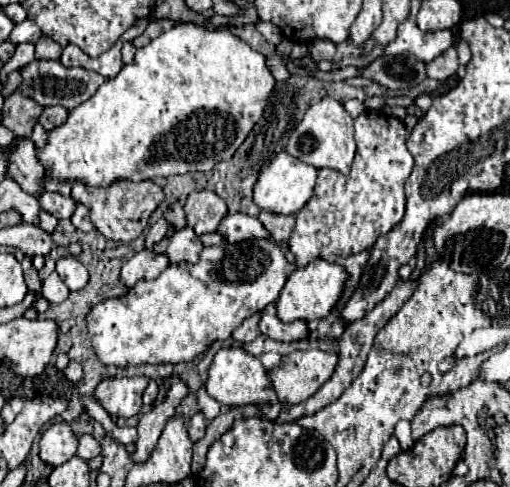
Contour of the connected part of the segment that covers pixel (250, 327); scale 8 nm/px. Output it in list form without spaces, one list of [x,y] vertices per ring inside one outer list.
[[[259,312],[259,314],[253,314],[251,318],[247,318],[239,328],[233,330],[231,338],[237,340],[237,342],[241,342],[241,344],[249,344],[249,342],[253,342],[253,340],[259,336],[259,328],[257,328],[259,316],[261,316],[261,312]]]

